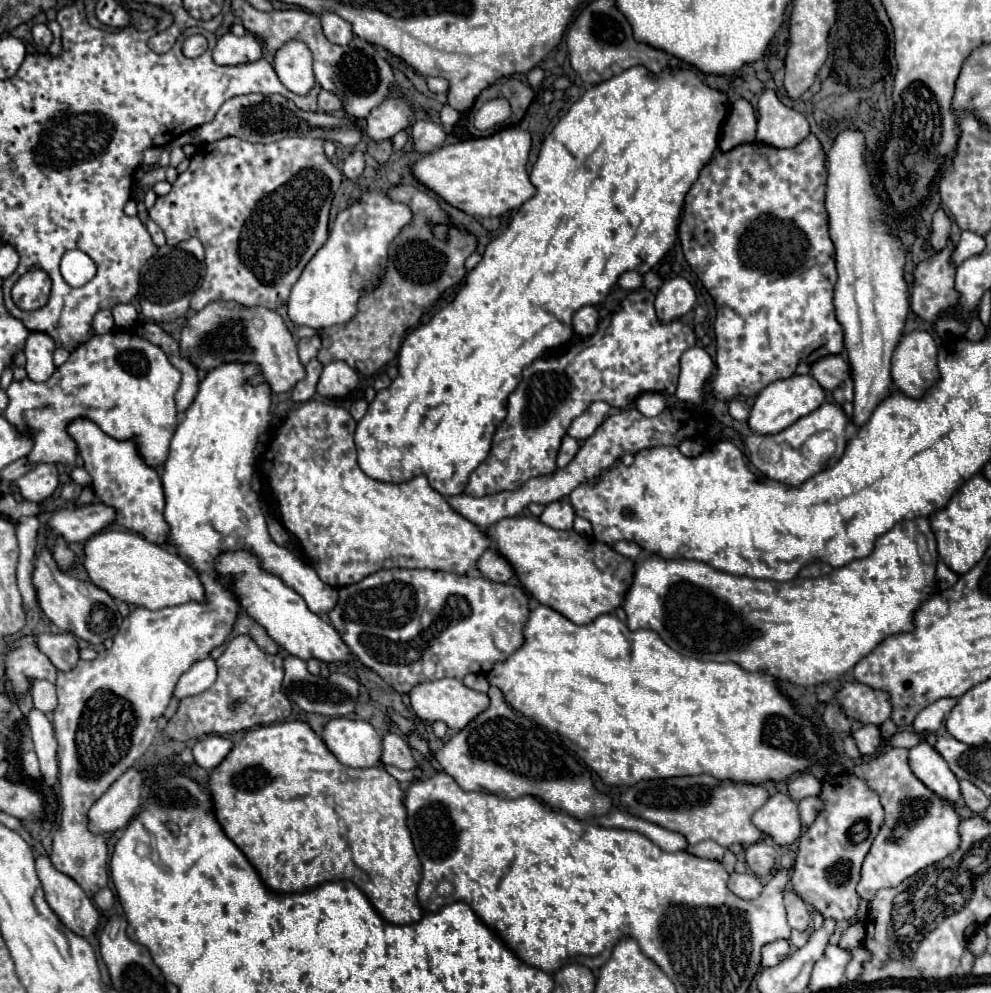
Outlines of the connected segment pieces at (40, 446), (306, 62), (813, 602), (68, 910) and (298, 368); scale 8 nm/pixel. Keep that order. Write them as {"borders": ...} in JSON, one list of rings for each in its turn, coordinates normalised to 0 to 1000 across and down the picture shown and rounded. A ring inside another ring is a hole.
{"borders":[[[[113,332],[103,338],[93,338],[85,348],[79,348],[71,361],[57,371],[52,381],[48,385],[34,385],[30,381],[24,381],[20,385],[12,385],[6,393],[8,397],[8,409],[4,413],[4,419],[8,425],[12,425],[18,433],[28,435],[34,439],[34,451],[30,455],[30,465],[52,465],[52,467],[75,467],[77,463],[77,447],[67,435],[67,427],[73,425],[79,419],[91,421],[97,425],[109,439],[117,443],[135,443],[141,451],[141,457],[145,463],[161,471],[168,465],[170,449],[174,443],[174,437],[180,427],[180,415],[176,407],[176,397],[182,389],[182,375],[172,367],[165,352],[151,342],[129,334],[129,332]]],[[[289,42],[276,56],[276,70],[283,75],[283,83],[303,97],[309,97],[319,85],[315,73],[315,54],[305,42]]],[[[936,522],[906,526],[898,536],[884,544],[878,560],[862,564],[834,582],[803,582],[797,586],[763,584],[727,576],[702,564],[668,564],[664,560],[654,560],[642,570],[630,614],[636,634],[662,634],[678,655],[690,661],[741,667],[755,677],[775,677],[785,685],[823,691],[860,675],[862,669],[874,663],[892,642],[922,634],[922,618],[942,594],[945,566],[947,556]],[[926,536],[934,542],[936,560],[930,560],[926,554]]],[[[50,862],[36,864],[36,878],[46,898],[46,908],[57,922],[75,941],[89,945],[99,933],[99,916],[95,908],[77,892],[73,884],[54,874]]],[[[212,304],[208,310],[198,314],[196,318],[190,320],[190,326],[184,330],[184,340],[182,340],[182,354],[186,361],[190,361],[196,369],[202,369],[206,373],[214,373],[226,365],[260,365],[264,371],[264,377],[254,381],[254,385],[270,385],[274,395],[285,397],[297,391],[299,385],[303,385],[309,377],[307,367],[301,361],[301,344],[289,330],[287,322],[272,310],[258,308],[242,308],[240,304]]]]}

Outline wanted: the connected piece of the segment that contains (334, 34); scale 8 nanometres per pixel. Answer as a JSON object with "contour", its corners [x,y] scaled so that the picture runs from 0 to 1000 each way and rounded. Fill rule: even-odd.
{"contour":[[[327,12],[323,16],[325,20],[325,30],[327,30],[327,36],[337,42],[337,44],[343,44],[343,46],[349,46],[353,40],[355,40],[355,26],[343,18],[341,14],[337,12]]]}

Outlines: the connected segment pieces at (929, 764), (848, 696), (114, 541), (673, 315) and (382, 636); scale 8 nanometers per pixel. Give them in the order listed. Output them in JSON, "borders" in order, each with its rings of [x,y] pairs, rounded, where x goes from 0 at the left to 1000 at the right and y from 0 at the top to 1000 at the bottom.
{"borders":[[[[930,747],[922,753],[918,753],[918,773],[938,796],[949,800],[951,804],[957,804],[959,808],[965,808],[969,802],[969,792],[965,779],[961,779],[957,767],[947,759],[942,751],[936,747]]],[[[868,687],[852,689],[852,693],[844,697],[844,705],[850,709],[856,723],[864,723],[870,729],[888,731],[900,717],[894,697],[880,695]]],[[[107,534],[93,540],[85,548],[83,568],[99,592],[127,608],[161,614],[165,610],[180,610],[186,606],[208,606],[208,596],[200,576],[184,560],[149,546],[137,536]]],[[[690,280],[672,282],[662,296],[664,322],[668,326],[684,322],[698,312],[700,304],[702,304],[702,296],[694,282],[690,282]]],[[[383,574],[373,580],[369,580],[365,586],[347,590],[343,592],[343,604],[337,610],[337,614],[331,618],[335,630],[341,634],[343,642],[349,647],[353,657],[373,675],[377,675],[390,689],[394,689],[402,699],[412,699],[416,693],[420,693],[426,687],[436,687],[444,683],[460,683],[468,685],[472,679],[492,679],[501,667],[511,667],[515,659],[519,659],[527,649],[529,649],[529,630],[535,620],[535,604],[533,598],[519,588],[503,588],[503,586],[492,586],[488,580],[462,580],[456,576],[444,576],[444,574]]]]}

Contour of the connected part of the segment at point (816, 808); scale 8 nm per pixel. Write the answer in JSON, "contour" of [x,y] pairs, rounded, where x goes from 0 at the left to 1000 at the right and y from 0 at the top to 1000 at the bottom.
{"contour":[[[823,802],[819,804],[811,804],[809,808],[805,808],[805,818],[807,818],[807,828],[809,828],[809,834],[815,834],[823,820],[827,818],[827,806]]]}

